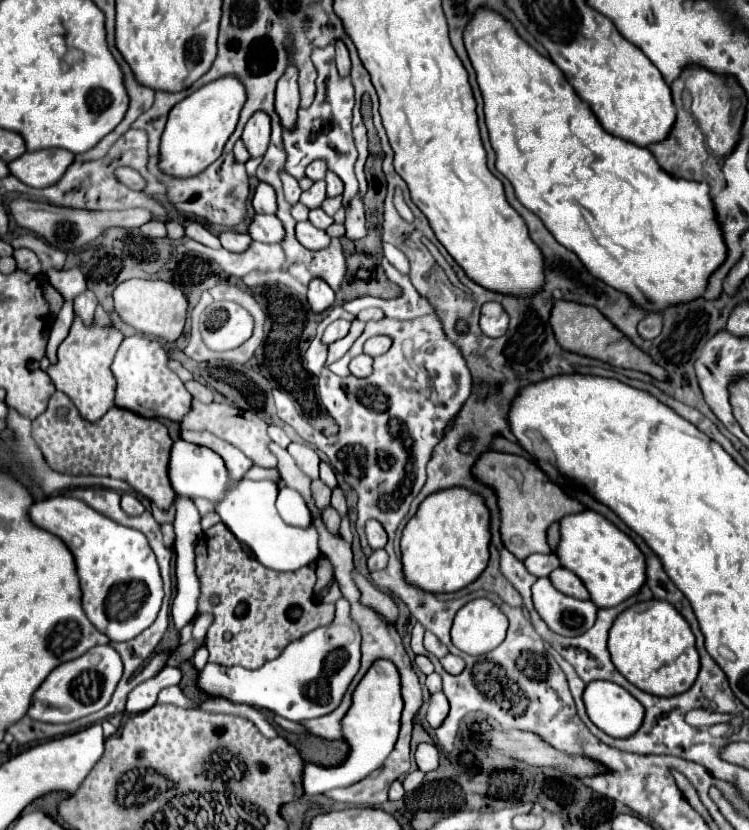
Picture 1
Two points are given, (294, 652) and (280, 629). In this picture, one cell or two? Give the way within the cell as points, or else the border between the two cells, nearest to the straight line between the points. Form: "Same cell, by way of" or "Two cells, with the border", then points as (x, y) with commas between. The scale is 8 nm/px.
Two cells, with the border (238, 665), (250, 670), (262, 667), (266, 662), (277, 658), (290, 642), (302, 638), (302, 636), (320, 626), (330, 624), (334, 620), (335, 614)

